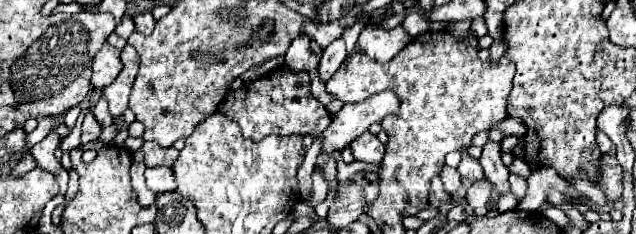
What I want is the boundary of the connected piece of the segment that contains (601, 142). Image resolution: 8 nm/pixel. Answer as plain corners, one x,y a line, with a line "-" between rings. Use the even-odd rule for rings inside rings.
598,132
596,142
598,142
598,148
602,154
616,154
616,146
612,144
612,140
604,132

